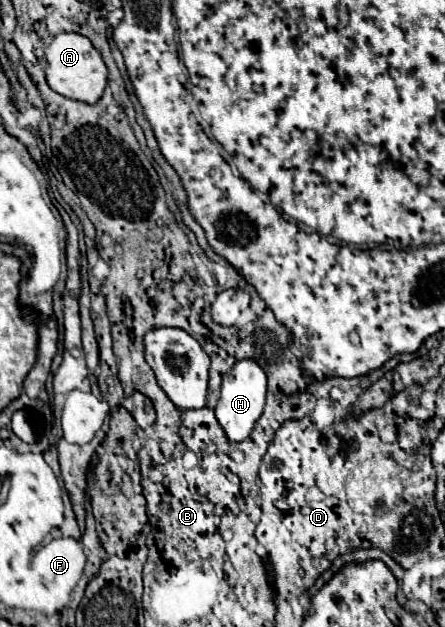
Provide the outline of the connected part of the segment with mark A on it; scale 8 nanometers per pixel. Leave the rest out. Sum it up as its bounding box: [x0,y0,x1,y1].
[44,32,108,104]

